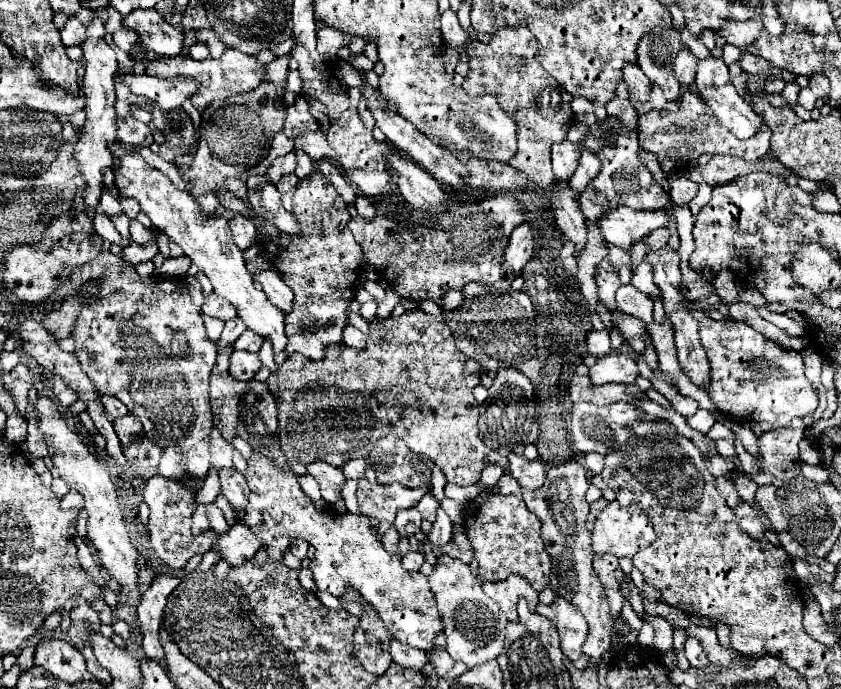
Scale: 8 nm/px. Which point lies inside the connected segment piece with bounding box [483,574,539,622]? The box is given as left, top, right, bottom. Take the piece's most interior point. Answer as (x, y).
(506, 593)

